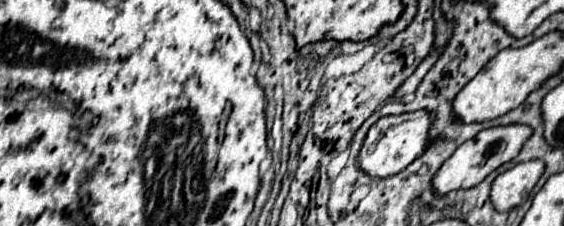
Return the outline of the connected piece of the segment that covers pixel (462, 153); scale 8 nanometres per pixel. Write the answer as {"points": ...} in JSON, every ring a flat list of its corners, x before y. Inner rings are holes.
{"points":[[508,124,508,126,494,126,494,128,480,130,474,138,470,138,468,142,464,142,440,166,438,174,432,180,436,192,438,194,448,194,448,192,458,190,458,188,472,188,472,186,480,184,490,172,494,172,502,164,514,160,530,136,532,136,532,128,526,126,526,124]]}

